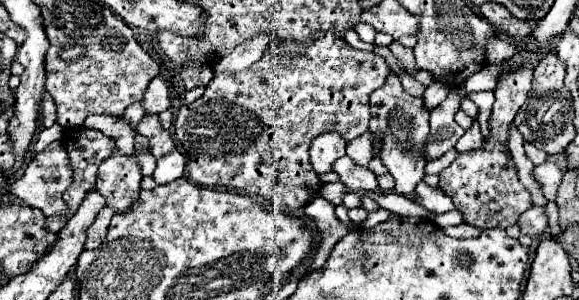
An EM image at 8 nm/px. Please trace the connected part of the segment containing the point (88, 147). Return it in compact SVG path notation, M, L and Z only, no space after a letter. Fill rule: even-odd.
M87 127L67 129L63 141L64 145L67 145L66 151L71 161L73 183L71 183L71 187L63 193L63 199L65 199L65 203L67 203L67 207L69 207L69 213L67 213L65 217L49 217L49 219L47 219L47 229L53 231L53 233L59 233L59 231L61 231L61 227L69 221L69 217L79 209L79 205L81 205L83 197L87 195L87 191L91 191L91 189L95 187L95 171L97 171L99 163L101 163L103 159L107 159L107 155L111 155L113 145L115 145L115 141L113 141L111 137L103 135L103 133L97 131L97 129L87 129Z

